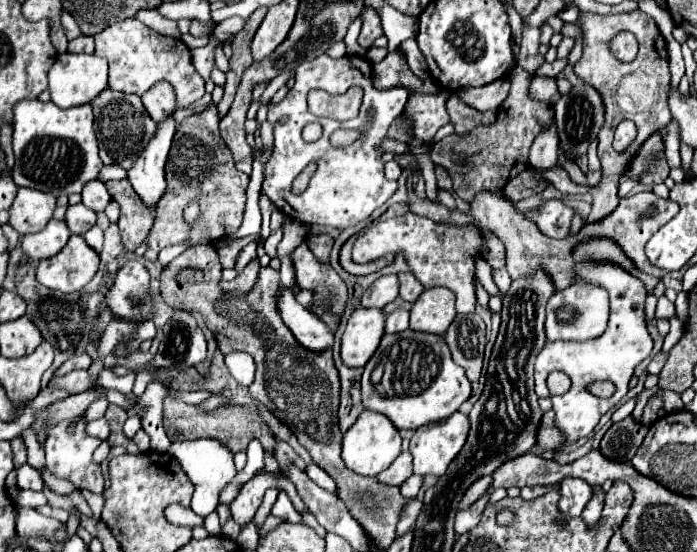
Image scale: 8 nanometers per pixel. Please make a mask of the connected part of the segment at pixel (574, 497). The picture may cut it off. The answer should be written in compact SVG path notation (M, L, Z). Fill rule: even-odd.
M565 477L561 481L559 511L565 517L579 517L589 499L593 497L593 485L579 477Z

